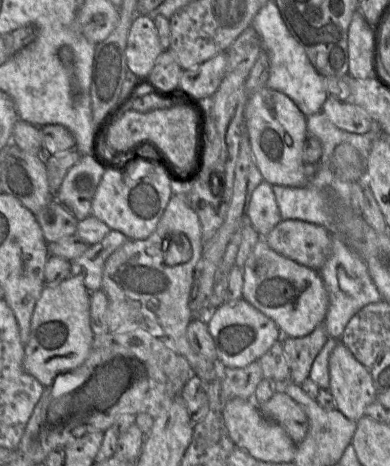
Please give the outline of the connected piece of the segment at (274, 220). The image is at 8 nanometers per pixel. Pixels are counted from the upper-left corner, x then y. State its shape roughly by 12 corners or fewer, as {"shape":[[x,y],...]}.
{"shape":[[272,185],[251,195],[247,221],[266,236],[281,220]]}

